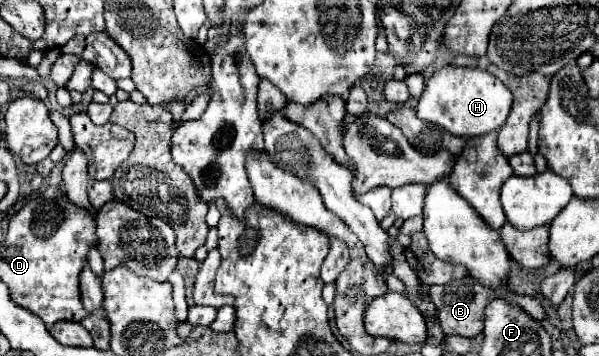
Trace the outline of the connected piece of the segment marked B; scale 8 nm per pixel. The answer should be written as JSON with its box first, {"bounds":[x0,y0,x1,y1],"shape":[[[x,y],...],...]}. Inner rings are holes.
{"bounds":[430,278,498,338],"shape":[[[464,278],[464,280],[452,280],[444,286],[430,286],[430,298],[438,308],[440,328],[446,336],[460,334],[466,338],[476,338],[484,330],[484,308],[488,306],[490,300],[498,298],[498,292],[488,286],[482,286],[474,278]]]}

